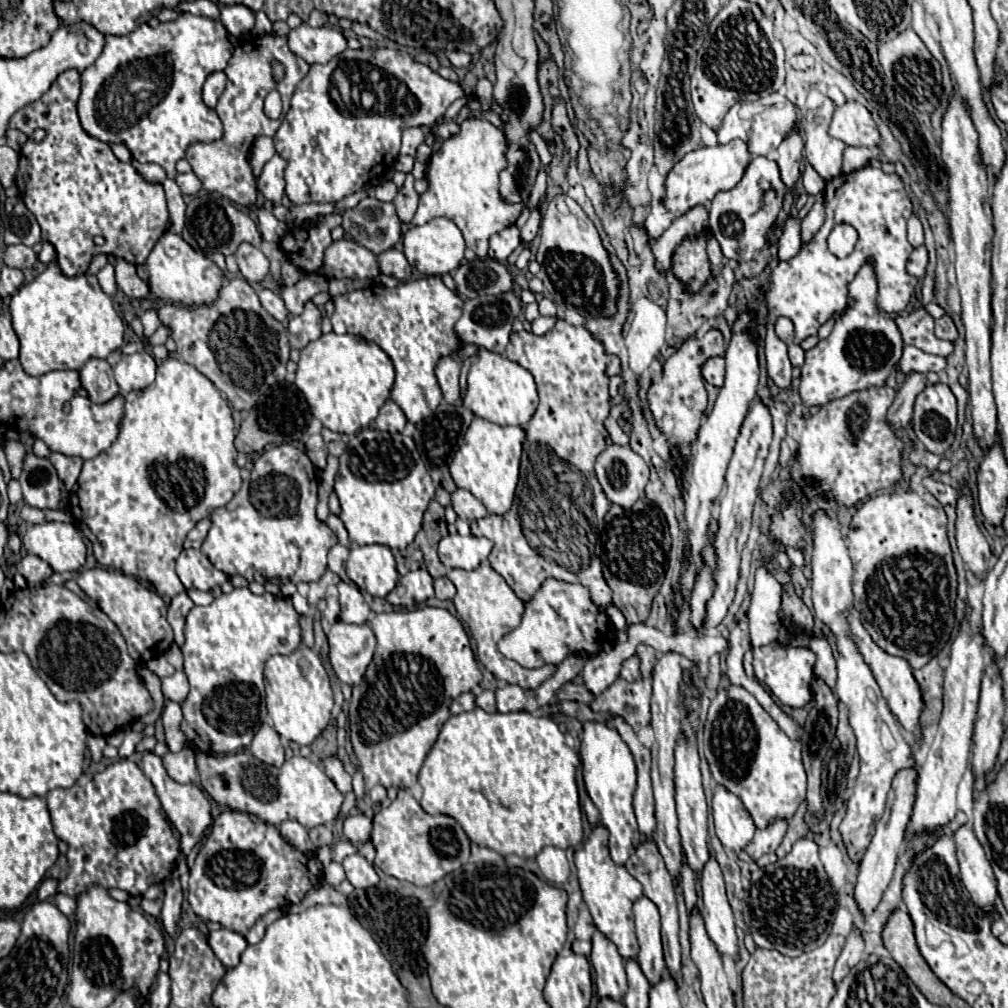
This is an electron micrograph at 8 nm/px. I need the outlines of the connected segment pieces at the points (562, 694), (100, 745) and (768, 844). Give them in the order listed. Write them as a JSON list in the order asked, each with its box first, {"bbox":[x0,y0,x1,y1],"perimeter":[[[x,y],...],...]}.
[{"bbox":[558,683,596,703],"perimeter":[[[566,683],[560,691],[558,691],[558,699],[564,701],[580,701],[580,703],[592,703],[596,697],[584,687],[584,685],[574,685],[574,683]]]},{"bbox":[87,735,106,762],"perimeter":[[[90,735],[90,741],[87,741],[87,746],[91,752],[93,761],[98,762],[103,758],[103,749],[106,746],[104,737]]]},{"bbox":[744,819,788,859],"perimeter":[[[774,819],[766,829],[756,829],[754,839],[744,847],[752,859],[760,859],[766,853],[774,853],[784,839],[788,829],[788,819]]]}]

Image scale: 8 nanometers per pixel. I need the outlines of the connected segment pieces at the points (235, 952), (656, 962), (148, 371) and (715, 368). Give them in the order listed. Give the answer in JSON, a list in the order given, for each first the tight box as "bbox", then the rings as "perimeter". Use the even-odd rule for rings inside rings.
[{"bbox":[208,929,246,967],"perimeter":[[[218,929],[218,931],[210,931],[208,935],[208,943],[212,947],[212,951],[216,953],[216,957],[222,961],[224,967],[236,967],[240,961],[240,953],[246,949],[246,939],[240,933],[234,933],[230,929]]]},{"bbox":[634,895,664,983],"perimeter":[[[642,895],[634,903],[634,917],[636,917],[636,937],[638,937],[638,963],[648,977],[650,983],[656,983],[664,971],[664,955],[662,955],[662,943],[660,943],[660,915],[658,907]]]},{"bbox":[114,353,156,393],"perimeter":[[[148,353],[122,355],[114,365],[114,379],[124,393],[134,389],[146,389],[156,375],[156,363]]]},{"bbox":[702,357,724,387],"perimeter":[[[712,357],[708,359],[702,367],[702,377],[714,385],[714,387],[722,387],[724,383],[724,359],[722,357]]]}]

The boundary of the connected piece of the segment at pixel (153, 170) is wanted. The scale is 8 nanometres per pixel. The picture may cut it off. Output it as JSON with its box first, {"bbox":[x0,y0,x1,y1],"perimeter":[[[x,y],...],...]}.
{"bbox":[134,163,166,183],"perimeter":[[[136,163],[134,167],[148,183],[162,183],[166,179],[166,171],[156,163]]]}

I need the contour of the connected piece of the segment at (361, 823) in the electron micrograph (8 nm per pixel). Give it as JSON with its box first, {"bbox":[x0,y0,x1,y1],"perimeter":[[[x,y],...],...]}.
{"bbox":[342,813,372,845],"perimeter":[[[362,813],[350,815],[350,817],[344,819],[342,833],[352,845],[360,845],[360,843],[368,841],[370,839],[370,831],[372,831],[372,821]]]}

